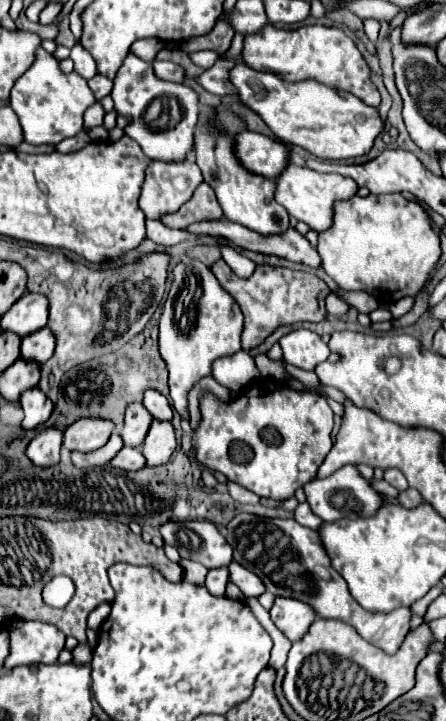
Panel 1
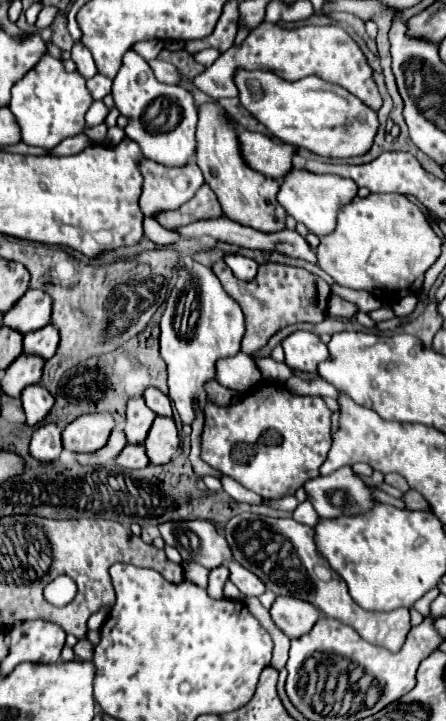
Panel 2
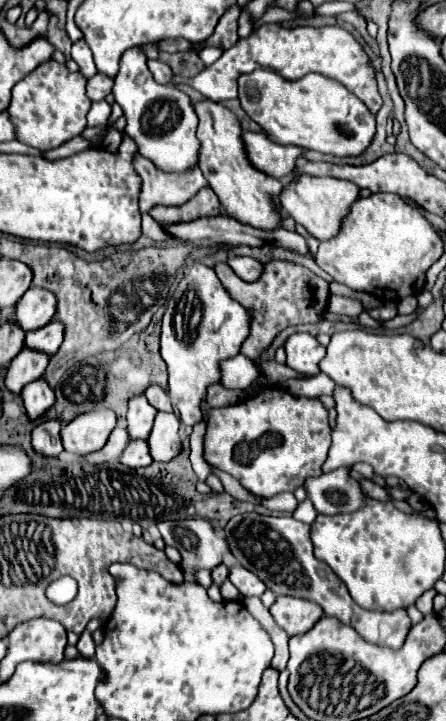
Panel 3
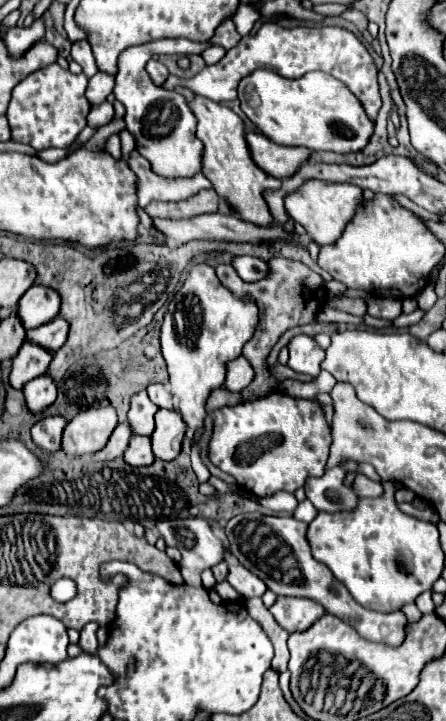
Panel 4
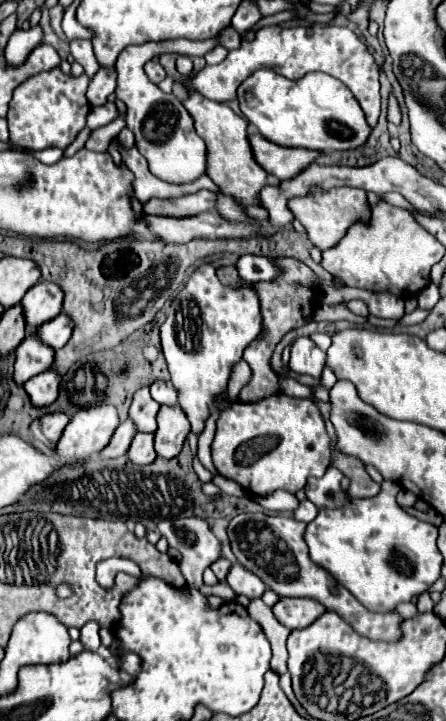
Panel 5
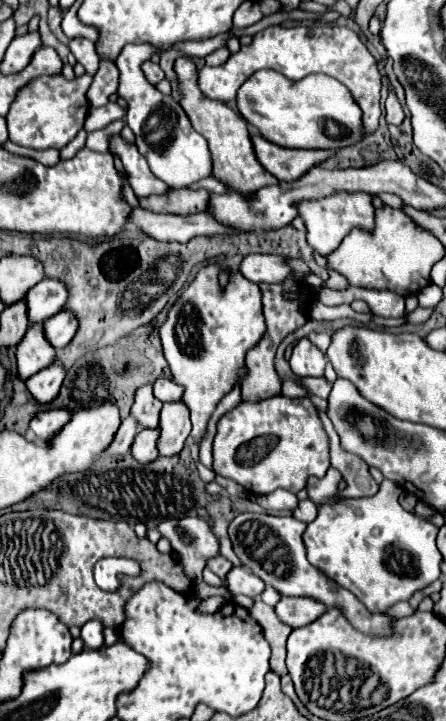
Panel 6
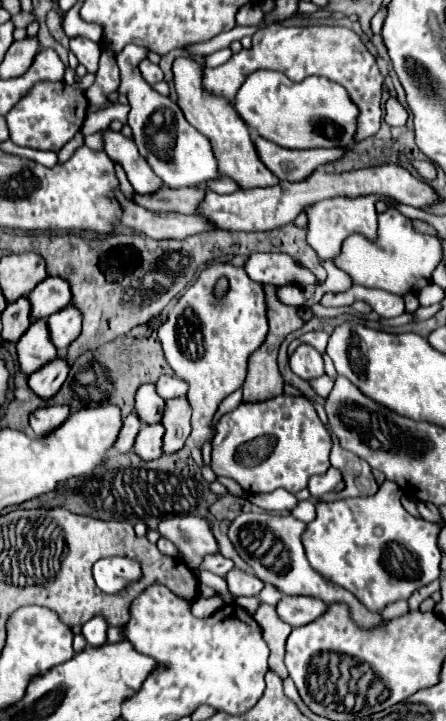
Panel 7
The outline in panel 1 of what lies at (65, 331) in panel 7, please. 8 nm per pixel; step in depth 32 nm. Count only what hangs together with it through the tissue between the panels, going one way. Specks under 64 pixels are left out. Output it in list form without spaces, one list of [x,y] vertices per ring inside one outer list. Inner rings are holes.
[[[48,328],[32,332],[32,336],[22,338],[20,358],[32,360],[36,364],[44,364],[54,352],[54,342],[56,340],[52,340],[52,332],[48,332]]]

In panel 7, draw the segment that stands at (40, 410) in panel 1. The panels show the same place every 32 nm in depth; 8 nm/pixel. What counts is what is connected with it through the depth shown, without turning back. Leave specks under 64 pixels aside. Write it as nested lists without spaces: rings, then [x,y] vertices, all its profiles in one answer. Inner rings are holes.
[[[56,358],[52,362],[48,362],[44,368],[36,370],[30,378],[28,378],[28,386],[30,390],[42,398],[42,400],[50,400],[56,396],[56,392],[60,390],[62,382],[68,376],[68,364],[62,358]]]

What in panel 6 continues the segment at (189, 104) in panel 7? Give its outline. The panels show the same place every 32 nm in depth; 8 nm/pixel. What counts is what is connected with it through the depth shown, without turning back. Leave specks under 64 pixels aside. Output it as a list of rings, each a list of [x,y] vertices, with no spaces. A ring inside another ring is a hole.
[[[180,56],[174,64],[174,70],[178,74],[180,90],[184,94],[180,104],[184,106],[194,130],[198,134],[202,134],[208,142],[208,148],[212,154],[212,178],[216,178],[222,184],[228,184],[230,192],[238,192],[244,196],[252,196],[260,188],[264,188],[268,184],[276,184],[278,182],[276,176],[272,176],[268,170],[264,170],[254,156],[254,148],[252,148],[252,142],[248,136],[248,122],[240,114],[236,114],[232,108],[228,108],[224,102],[218,102],[218,100],[214,102],[198,90],[198,86],[196,86],[198,72],[196,72],[192,58]]]

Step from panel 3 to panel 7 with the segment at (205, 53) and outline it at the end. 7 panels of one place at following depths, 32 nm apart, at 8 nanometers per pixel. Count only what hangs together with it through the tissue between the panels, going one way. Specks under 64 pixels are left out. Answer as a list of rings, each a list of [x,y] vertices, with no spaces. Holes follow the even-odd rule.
[[[222,48],[218,52],[214,52],[205,57],[205,66],[217,67],[226,63],[232,56],[232,50],[230,48]]]

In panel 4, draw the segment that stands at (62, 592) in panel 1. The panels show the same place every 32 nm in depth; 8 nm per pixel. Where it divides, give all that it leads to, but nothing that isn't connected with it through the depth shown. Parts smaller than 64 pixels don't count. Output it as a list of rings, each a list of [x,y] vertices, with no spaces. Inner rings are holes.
[[[60,578],[50,586],[50,596],[56,602],[64,604],[64,602],[68,602],[68,600],[72,600],[76,596],[76,584],[72,584],[70,578]]]

